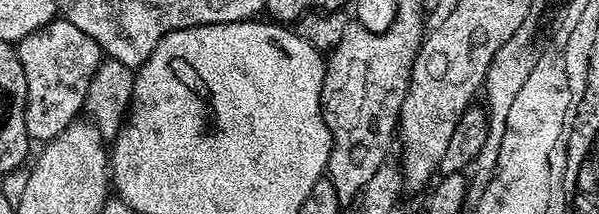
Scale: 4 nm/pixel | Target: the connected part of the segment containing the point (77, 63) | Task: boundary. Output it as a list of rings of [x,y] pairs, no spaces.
[[[65,19],[50,21],[43,29],[37,29],[17,42],[16,48],[28,83],[24,128],[31,142],[45,143],[56,139],[56,135],[83,112],[88,87],[104,60],[102,48],[92,35],[84,35],[80,27]]]

